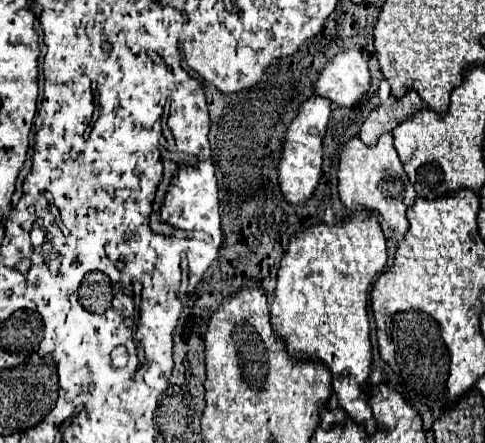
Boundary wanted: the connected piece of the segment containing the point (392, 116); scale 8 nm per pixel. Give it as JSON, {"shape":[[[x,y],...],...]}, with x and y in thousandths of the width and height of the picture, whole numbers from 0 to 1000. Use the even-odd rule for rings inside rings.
{"shape":[[[856,203],[839,208],[827,226],[814,226],[810,217],[781,235],[765,257],[761,266],[748,275],[744,284],[744,298],[740,298],[740,312],[748,325],[757,330],[773,330],[773,321],[781,316],[781,307],[798,302],[798,298],[810,298],[814,284],[847,262],[856,262],[860,253],[868,253],[876,239],[864,221],[864,212]]]}

